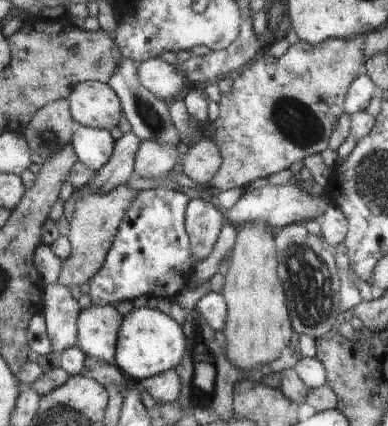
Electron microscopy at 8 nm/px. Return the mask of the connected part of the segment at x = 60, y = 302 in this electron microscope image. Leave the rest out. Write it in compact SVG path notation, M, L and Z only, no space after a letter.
M47 284L44 294L44 321L52 344L52 351L59 356L77 346L77 319L82 308L66 286Z

